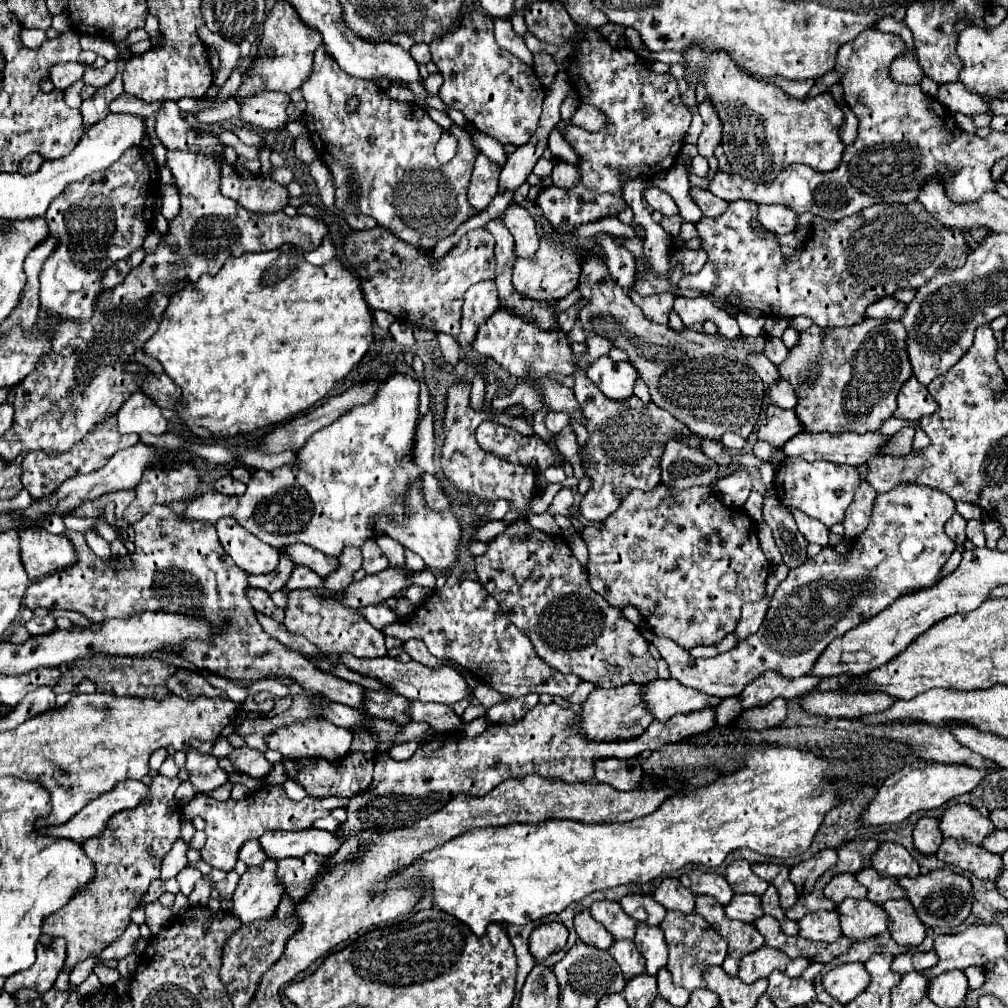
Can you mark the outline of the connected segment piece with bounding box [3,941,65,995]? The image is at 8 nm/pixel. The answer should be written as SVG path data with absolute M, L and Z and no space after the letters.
M53 941L53 945L37 945L37 961L33 967L15 973L5 981L5 991L15 995L19 989L33 989L39 995L49 991L65 963L65 941Z

